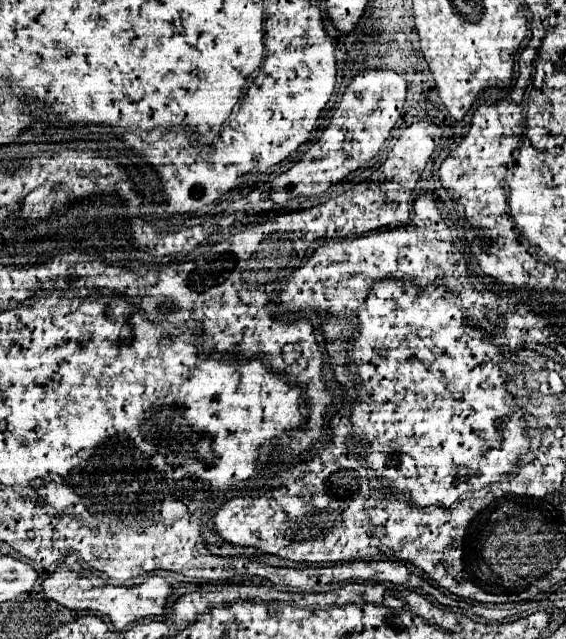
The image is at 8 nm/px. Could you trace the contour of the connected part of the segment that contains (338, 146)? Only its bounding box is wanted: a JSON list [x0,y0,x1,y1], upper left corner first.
[226,71,406,223]

